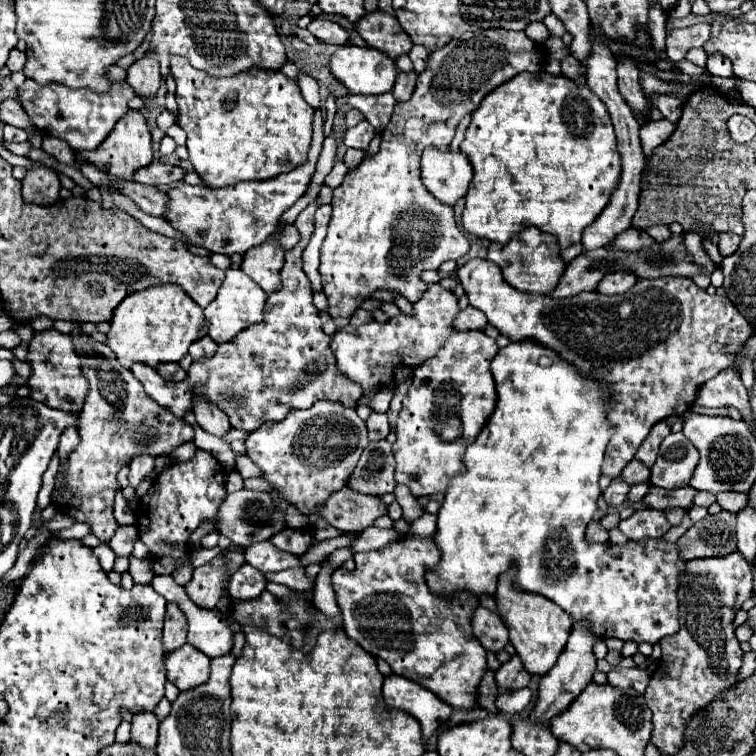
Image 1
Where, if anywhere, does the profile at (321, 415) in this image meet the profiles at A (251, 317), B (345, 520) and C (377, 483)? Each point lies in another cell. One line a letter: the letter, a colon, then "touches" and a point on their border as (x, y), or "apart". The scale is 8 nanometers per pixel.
A: apart
B: touches (326, 500)
C: touches (359, 458)

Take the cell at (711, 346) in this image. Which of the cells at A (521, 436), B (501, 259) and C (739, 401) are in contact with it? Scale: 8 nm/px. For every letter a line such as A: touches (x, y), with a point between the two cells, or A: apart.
A: touches (586, 377)
B: touches (510, 284)
C: touches (708, 380)

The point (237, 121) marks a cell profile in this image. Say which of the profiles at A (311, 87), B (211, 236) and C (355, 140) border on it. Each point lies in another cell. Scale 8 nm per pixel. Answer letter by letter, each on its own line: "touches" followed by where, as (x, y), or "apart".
A: touches (304, 98)
B: touches (274, 176)
C: apart

